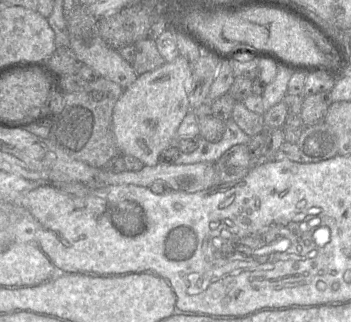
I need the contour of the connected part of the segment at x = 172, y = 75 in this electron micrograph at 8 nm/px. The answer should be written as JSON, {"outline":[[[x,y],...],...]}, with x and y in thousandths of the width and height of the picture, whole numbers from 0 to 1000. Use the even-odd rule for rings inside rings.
{"outline":[[[516,171],[396,233],[376,264],[356,273],[319,360],[322,413],[342,481],[376,481],[419,516],[450,509],[456,478],[501,438],[501,407],[541,345],[541,276],[544,199]]]}

